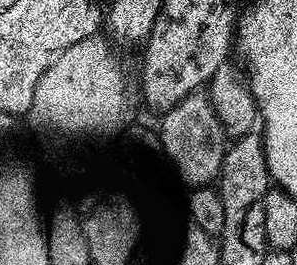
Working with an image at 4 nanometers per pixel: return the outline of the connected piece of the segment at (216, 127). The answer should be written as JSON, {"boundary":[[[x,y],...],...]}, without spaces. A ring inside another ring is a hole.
{"boundary":[[[202,92],[190,95],[185,101],[170,108],[164,115],[163,123],[159,126],[161,140],[168,149],[168,154],[176,166],[177,171],[183,174],[183,179],[191,185],[211,185],[220,178],[221,170],[225,165],[227,137],[223,123],[216,113],[212,98]]]}

